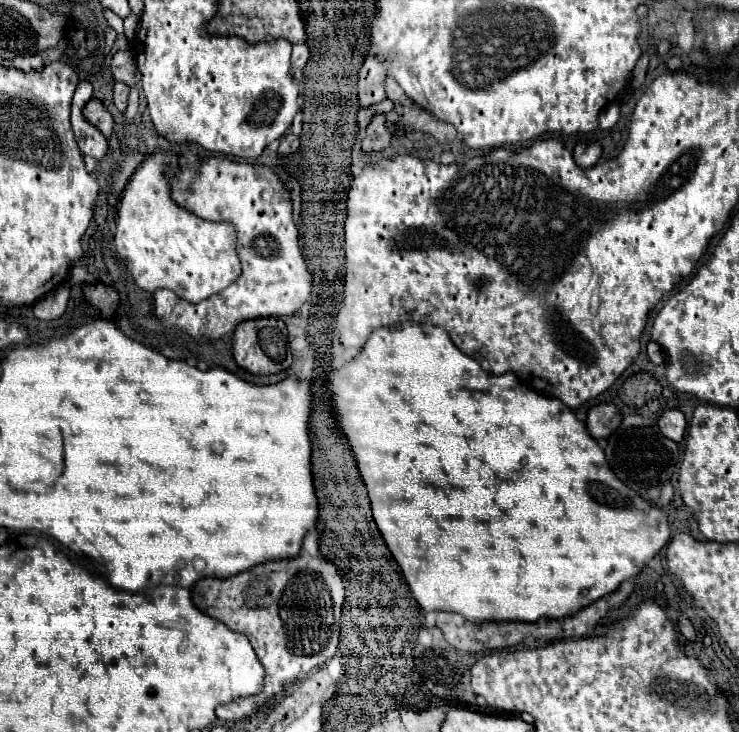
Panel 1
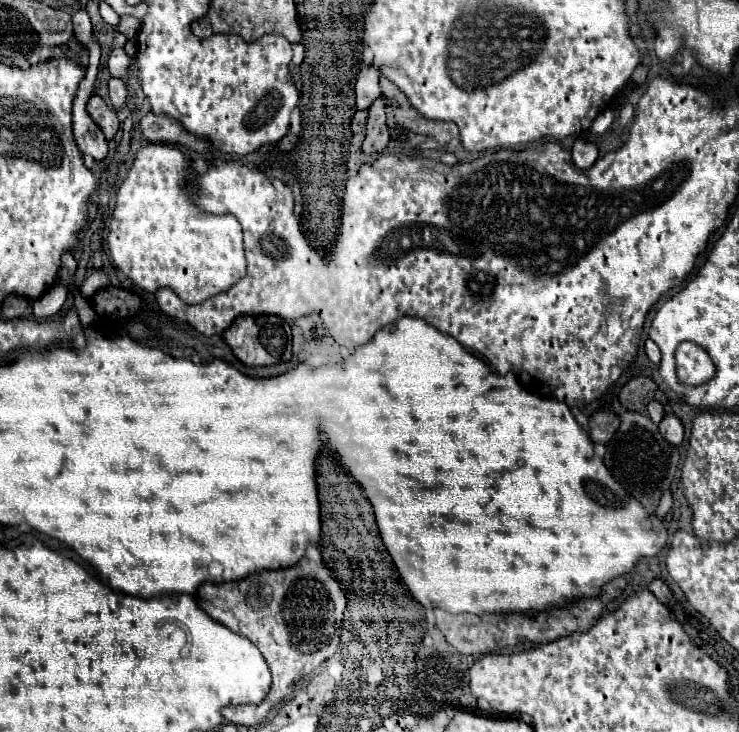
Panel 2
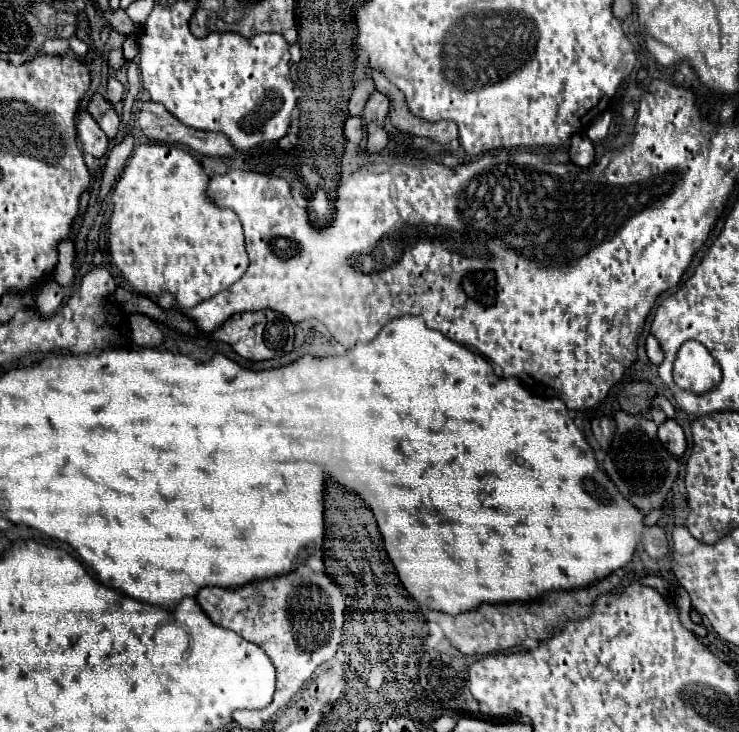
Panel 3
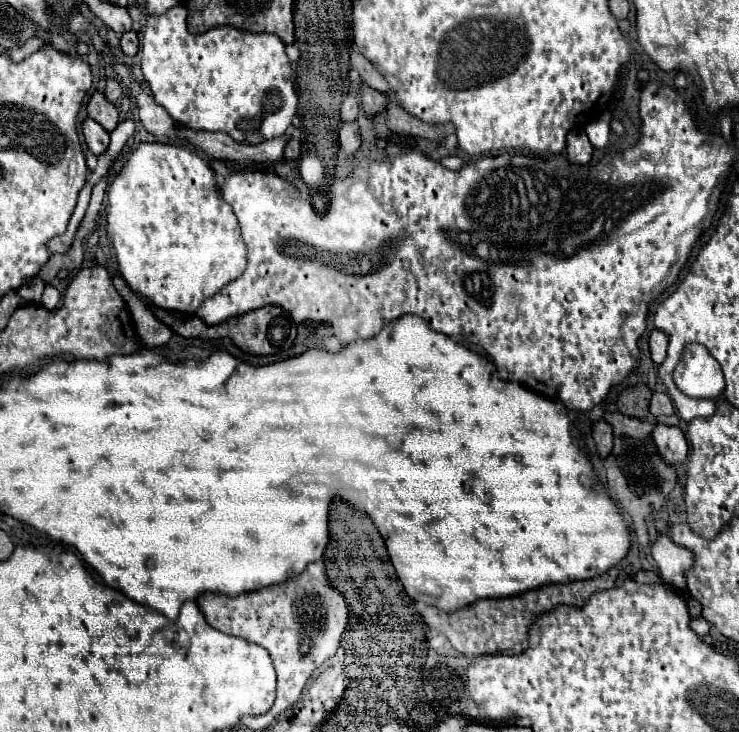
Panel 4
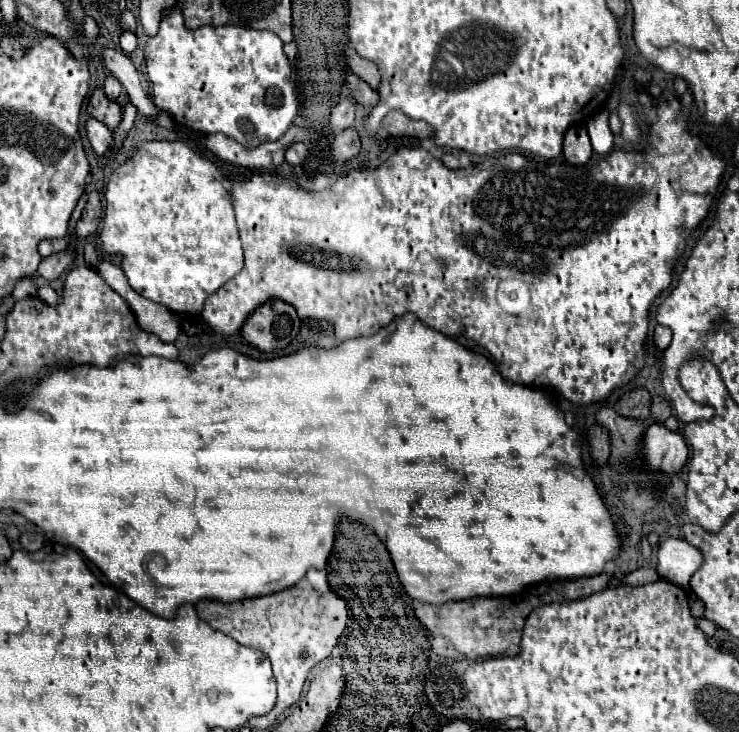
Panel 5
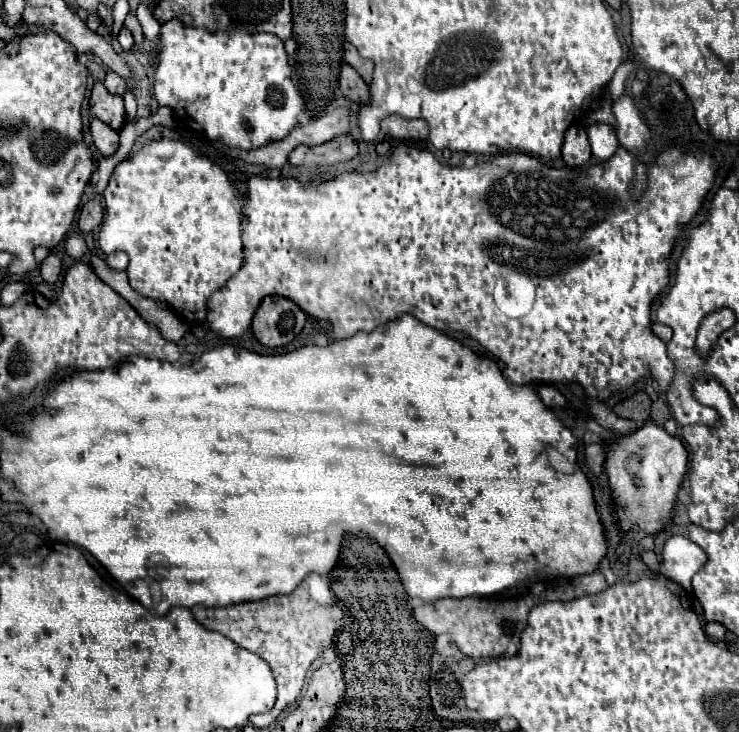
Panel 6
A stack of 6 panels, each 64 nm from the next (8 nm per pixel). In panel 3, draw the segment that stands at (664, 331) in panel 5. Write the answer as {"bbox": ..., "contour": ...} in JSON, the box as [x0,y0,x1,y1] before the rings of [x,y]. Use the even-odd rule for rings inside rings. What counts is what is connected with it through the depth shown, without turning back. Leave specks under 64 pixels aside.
{"bbox":[646,334,664,364],"contour":[[[650,334],[648,338],[646,338],[646,354],[648,354],[648,358],[650,358],[650,362],[652,364],[660,364],[662,360],[664,360],[664,354],[662,354],[662,348],[660,348],[660,344],[658,344],[658,340]]]}

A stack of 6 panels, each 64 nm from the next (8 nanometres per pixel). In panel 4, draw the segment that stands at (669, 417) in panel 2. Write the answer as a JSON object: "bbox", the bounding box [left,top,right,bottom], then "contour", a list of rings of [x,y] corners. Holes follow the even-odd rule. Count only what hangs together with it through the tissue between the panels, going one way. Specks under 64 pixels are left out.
{"bbox":[654,424,688,464],"contour":[[[656,424],[654,440],[656,440],[658,448],[666,448],[666,452],[662,452],[664,460],[668,460],[670,464],[684,462],[684,458],[688,454],[688,442],[686,442],[686,438],[678,426]]]}

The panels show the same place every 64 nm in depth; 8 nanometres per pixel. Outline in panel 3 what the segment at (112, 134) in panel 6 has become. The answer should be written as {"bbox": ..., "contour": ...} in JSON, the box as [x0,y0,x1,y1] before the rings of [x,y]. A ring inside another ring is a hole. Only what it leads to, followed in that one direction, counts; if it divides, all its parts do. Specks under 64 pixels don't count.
{"bbox":[76,110,108,158],"contour":[[[86,110],[78,112],[76,132],[78,132],[78,140],[82,144],[82,152],[92,154],[94,158],[102,158],[106,154],[108,138],[100,130],[100,126],[92,120],[92,116],[88,116]]]}

